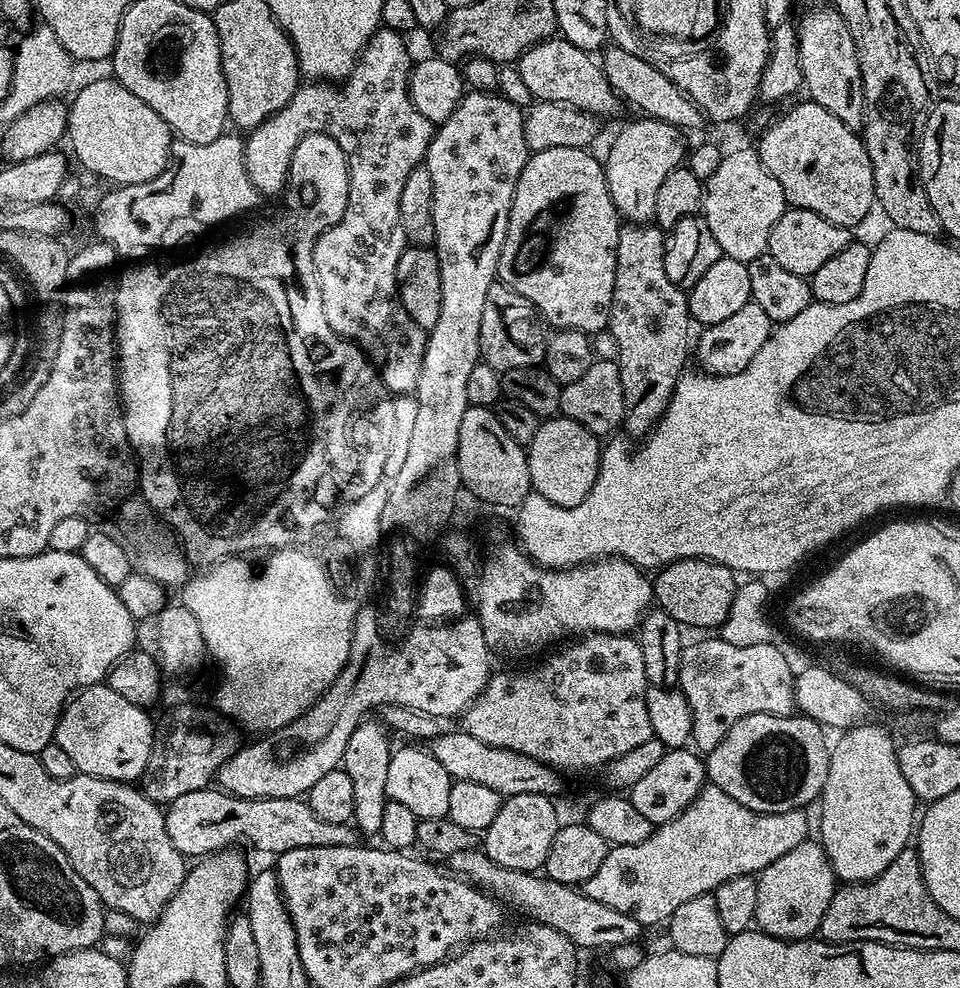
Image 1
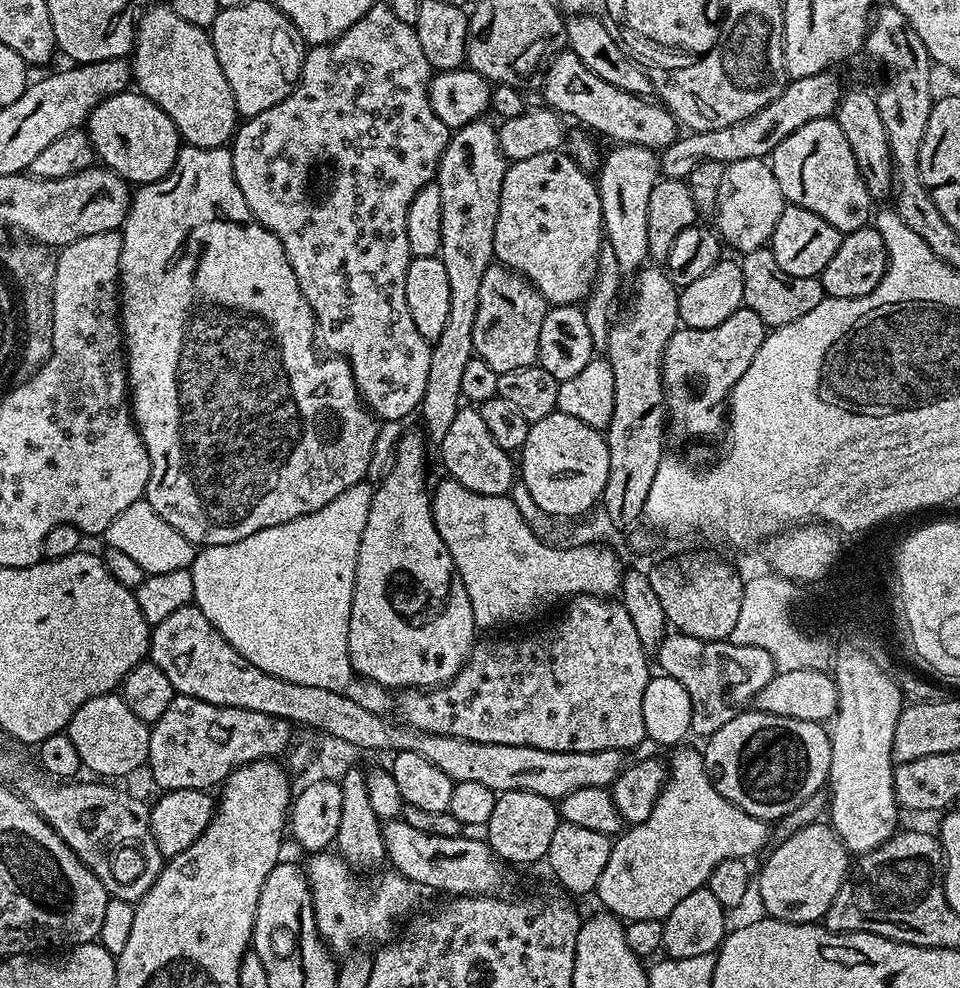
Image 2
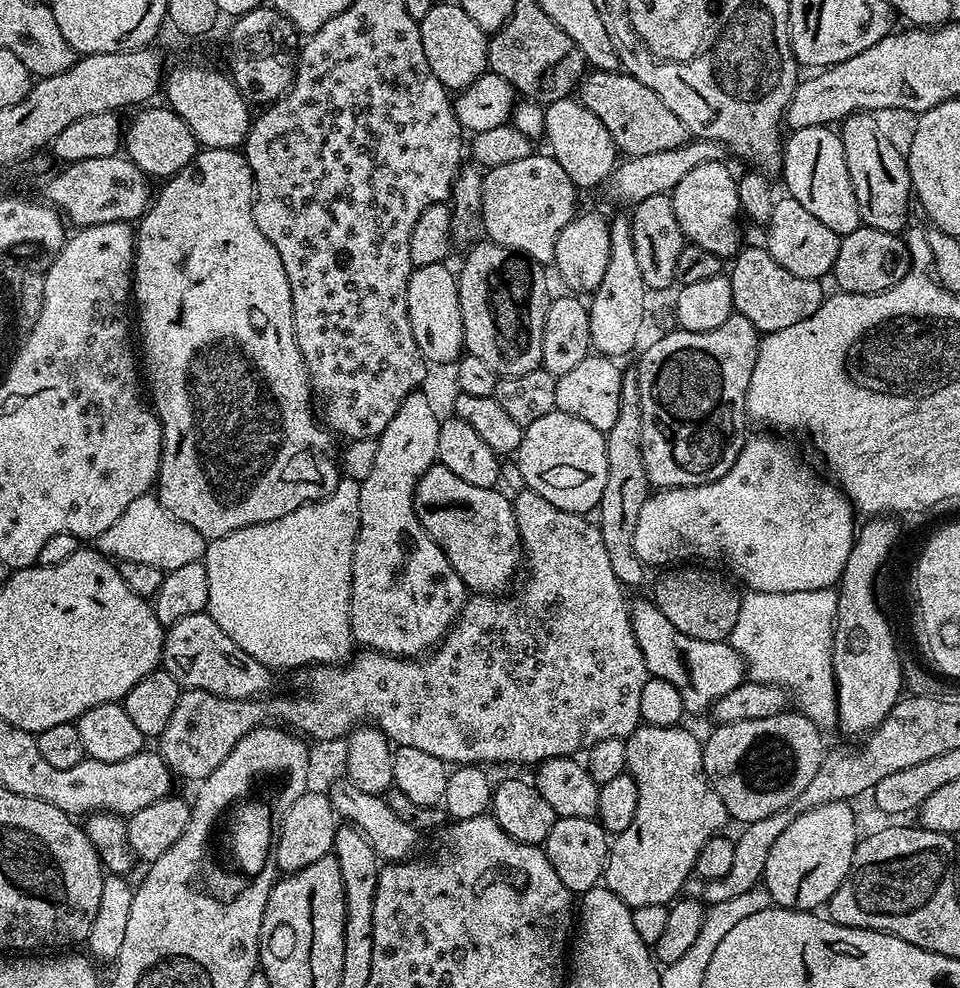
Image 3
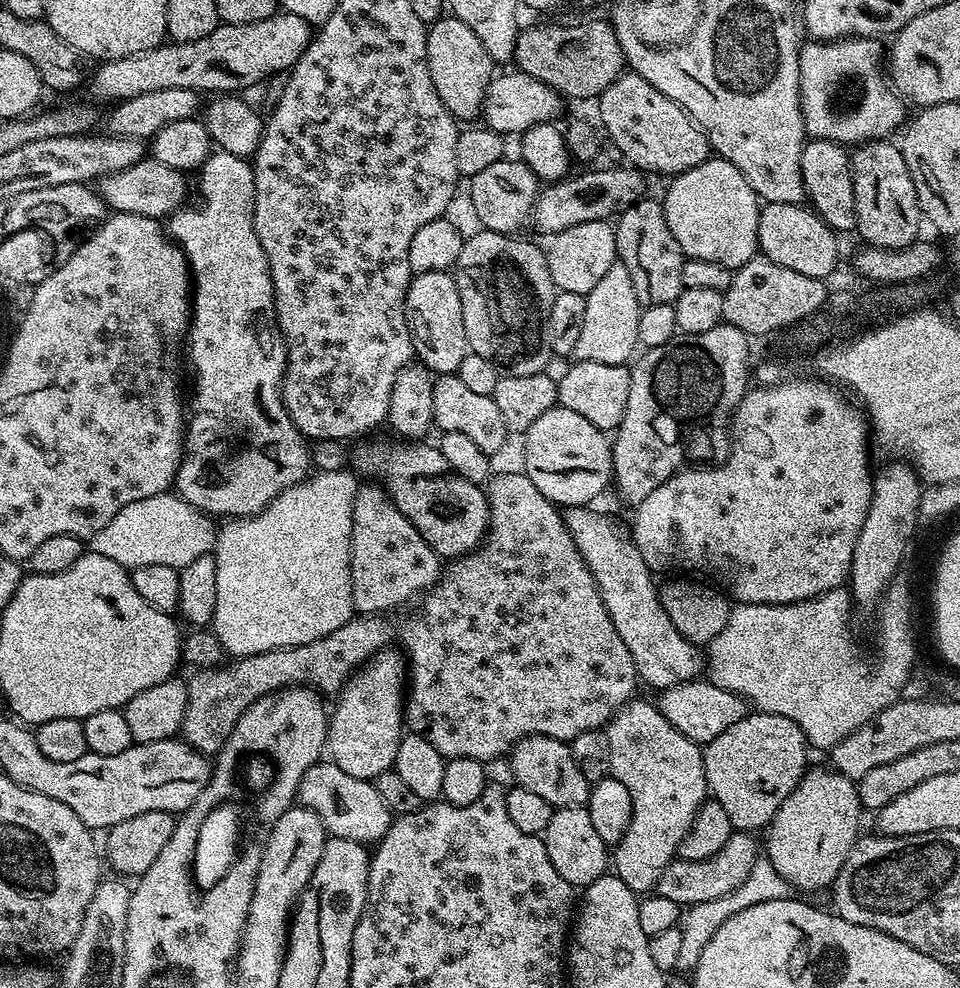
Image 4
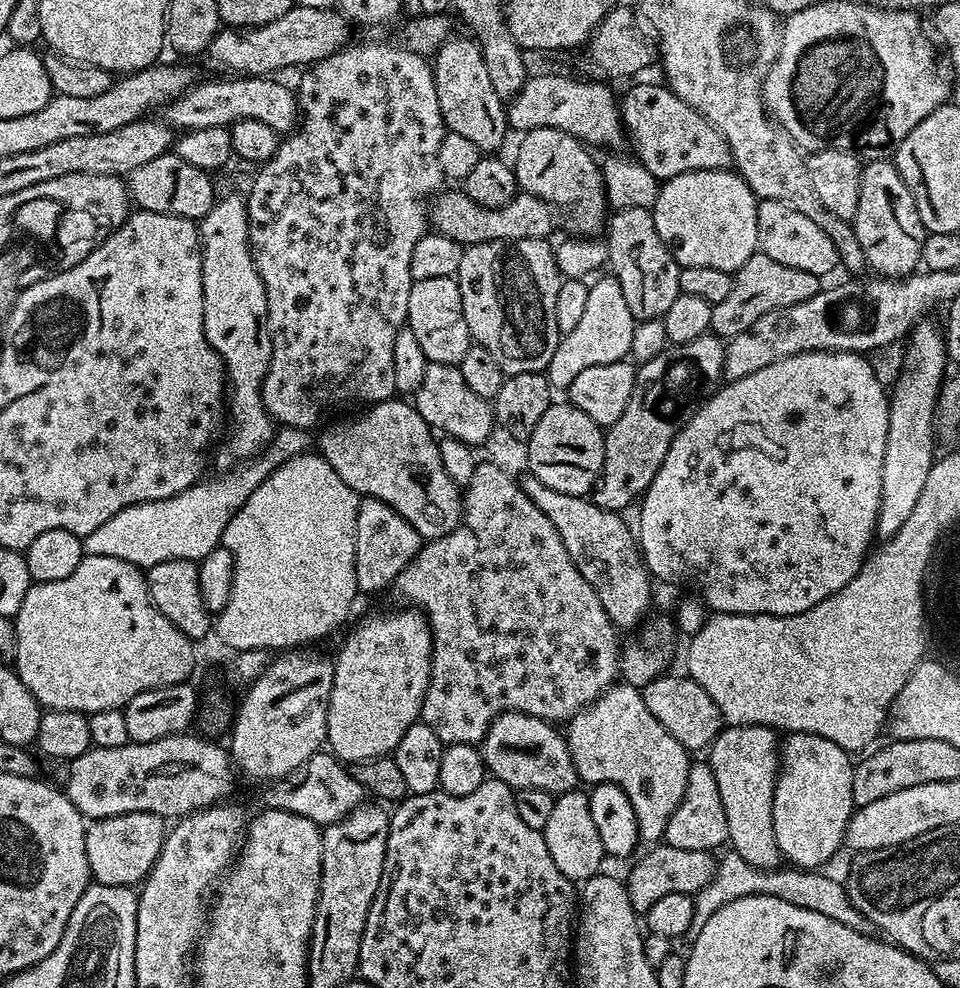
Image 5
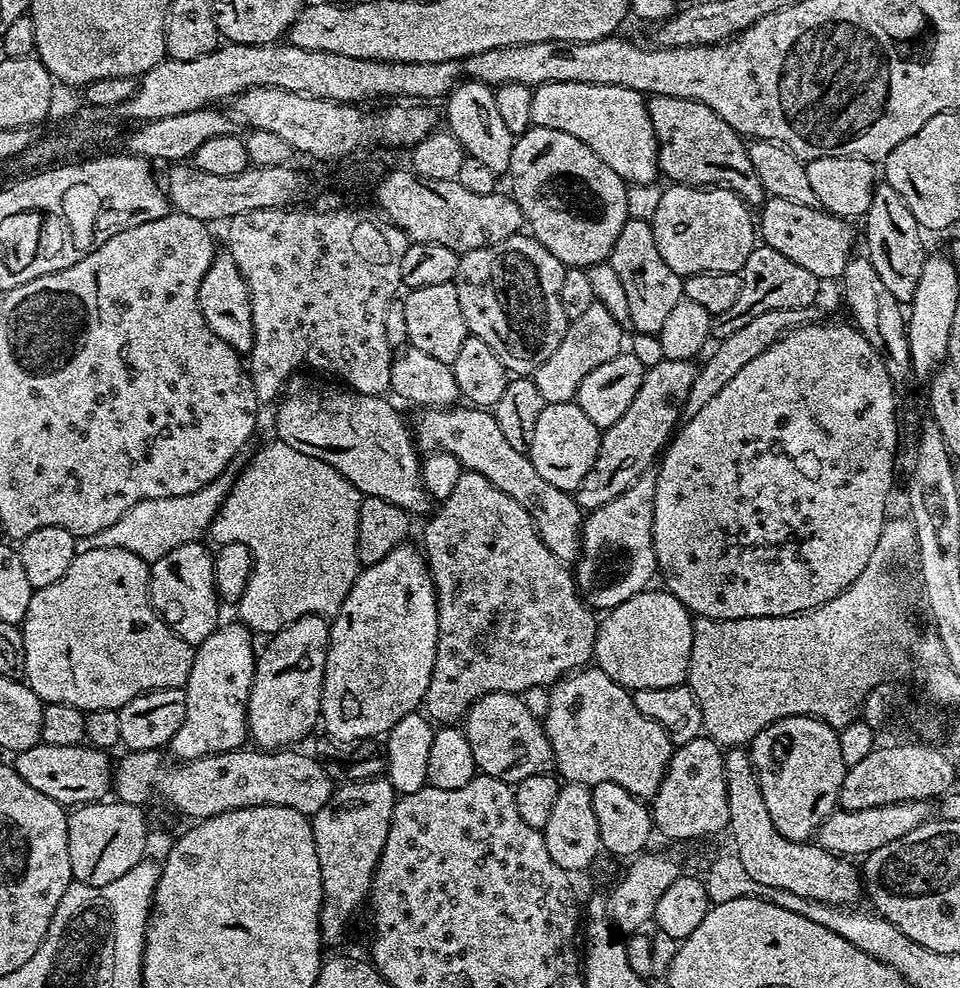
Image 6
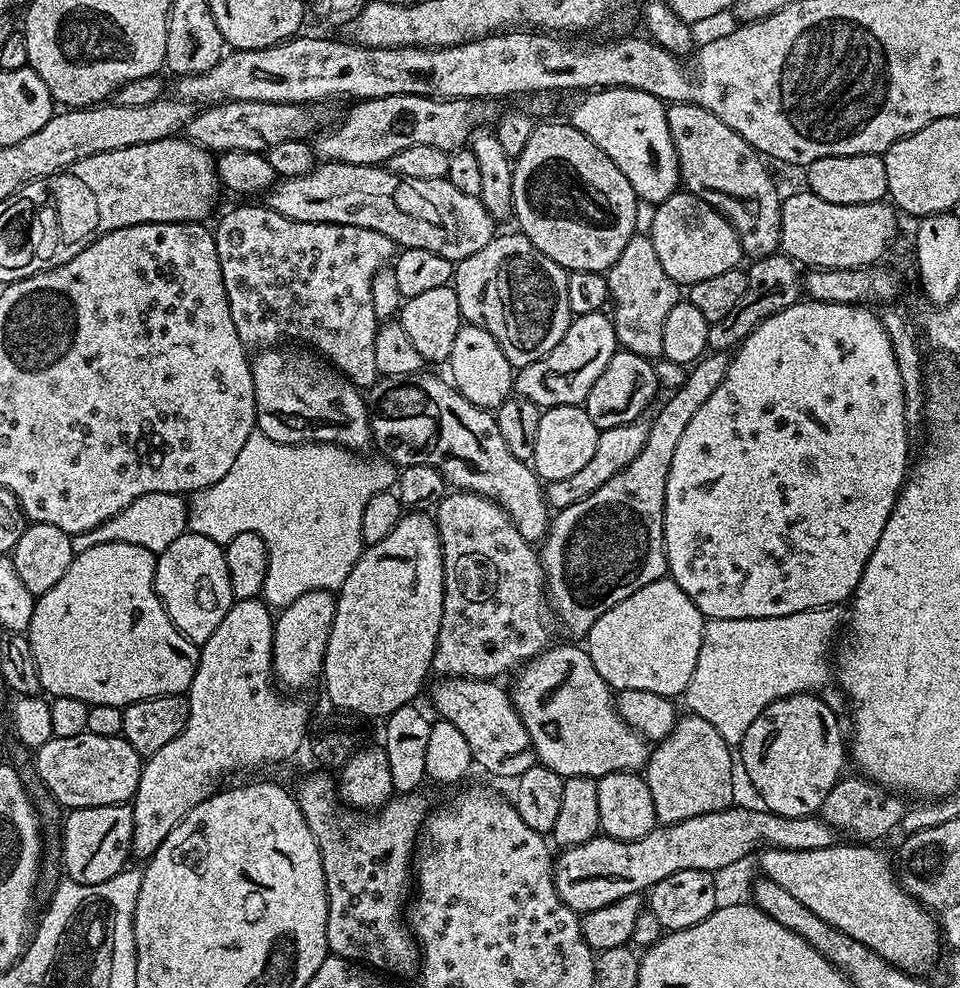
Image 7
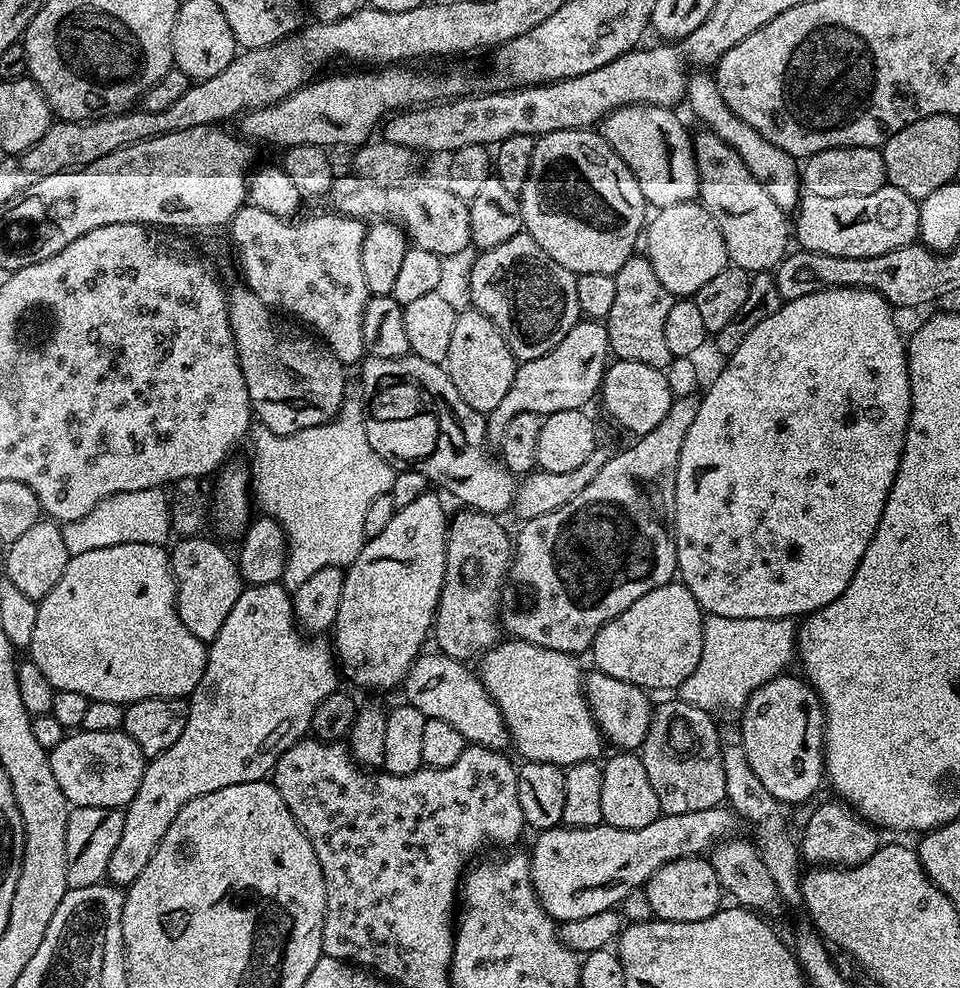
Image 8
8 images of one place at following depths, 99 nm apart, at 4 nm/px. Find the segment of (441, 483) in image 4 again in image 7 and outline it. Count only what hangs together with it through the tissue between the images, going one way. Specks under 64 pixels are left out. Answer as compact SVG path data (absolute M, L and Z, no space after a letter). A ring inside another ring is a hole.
M273 346L255 353L251 361L256 403L256 427L266 438L283 444L340 444L349 450L364 450L373 443L370 408L361 389L336 371L315 351L300 346Z

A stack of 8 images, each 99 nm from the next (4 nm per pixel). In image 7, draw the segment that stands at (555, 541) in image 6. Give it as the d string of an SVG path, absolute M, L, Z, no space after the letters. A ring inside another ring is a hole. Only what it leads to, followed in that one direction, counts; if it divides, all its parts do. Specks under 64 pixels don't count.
M428 370L409 376L385 376L377 379L366 392L375 447L380 447L384 451L381 453L397 466L430 462L453 489L489 496L495 504L502 505L522 538L530 542L543 541L548 534L550 509L545 485L536 475L535 468L529 461L519 460L514 458L514 454L510 454L496 425L496 417L489 409L474 406L474 402L466 399L445 377L444 380L440 376L431 376Z

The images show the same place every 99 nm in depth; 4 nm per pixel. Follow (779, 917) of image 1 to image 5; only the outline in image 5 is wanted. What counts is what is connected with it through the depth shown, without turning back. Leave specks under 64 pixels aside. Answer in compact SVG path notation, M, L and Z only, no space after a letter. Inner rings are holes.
M809 732L785 735L779 749L780 775L776 777L772 817L774 838L778 842L781 857L789 865L801 870L820 870L824 863L844 844L844 831L856 808L854 802L853 757L842 746Z

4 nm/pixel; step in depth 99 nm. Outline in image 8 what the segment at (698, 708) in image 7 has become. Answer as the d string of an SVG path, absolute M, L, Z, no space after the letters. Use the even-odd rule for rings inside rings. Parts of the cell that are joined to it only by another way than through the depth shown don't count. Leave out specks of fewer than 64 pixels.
M709 616L703 617L704 621L704 641L702 642L702 654L701 661L698 662L697 669L682 684L678 689L679 699L685 700L690 706L698 706L702 710L713 714L719 714L719 712L736 712L735 714L743 713L745 706L748 704L748 699L754 694L756 688L760 688L766 682L770 682L778 675L781 675L785 671L784 668L788 663L793 663L794 657L798 652L798 628L791 619L787 620L775 620L774 618L722 618L721 616Z

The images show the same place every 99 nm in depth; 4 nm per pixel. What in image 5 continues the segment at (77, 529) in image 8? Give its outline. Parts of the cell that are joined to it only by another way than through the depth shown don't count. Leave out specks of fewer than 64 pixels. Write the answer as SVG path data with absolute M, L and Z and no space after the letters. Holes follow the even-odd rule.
M277 427L272 439L256 455L233 463L229 472L224 472L213 480L201 479L170 498L138 502L134 506L118 510L114 518L106 518L98 530L90 530L90 534L82 537L85 556L118 558L141 570L171 560L199 562L206 558L206 554L210 554L210 550L221 547L230 518L238 514L246 498L250 498L250 494L254 494L254 490L266 482L270 473L278 470L278 466L290 462L290 458L305 455L311 449L308 448L311 444L313 447L312 435L306 428Z

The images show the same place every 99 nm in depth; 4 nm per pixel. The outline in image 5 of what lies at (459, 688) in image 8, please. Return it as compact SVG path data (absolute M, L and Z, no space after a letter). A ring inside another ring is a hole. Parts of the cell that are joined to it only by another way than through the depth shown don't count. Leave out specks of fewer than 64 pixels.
M504 712L488 728L480 753L484 755L484 767L495 779L509 784L514 790L521 788L541 788L553 794L573 791L578 777L568 741L561 729L547 720L521 712Z

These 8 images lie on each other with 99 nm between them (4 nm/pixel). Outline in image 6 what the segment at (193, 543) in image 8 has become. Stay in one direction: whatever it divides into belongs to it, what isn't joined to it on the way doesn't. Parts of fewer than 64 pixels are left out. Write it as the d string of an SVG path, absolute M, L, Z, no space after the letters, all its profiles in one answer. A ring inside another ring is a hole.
M197 542L178 546L170 550L170 554L162 554L162 558L151 561L148 570L148 598L153 608L172 627L174 634L193 646L206 642L222 623L222 601L214 582L213 553L210 548L208 552L206 545Z

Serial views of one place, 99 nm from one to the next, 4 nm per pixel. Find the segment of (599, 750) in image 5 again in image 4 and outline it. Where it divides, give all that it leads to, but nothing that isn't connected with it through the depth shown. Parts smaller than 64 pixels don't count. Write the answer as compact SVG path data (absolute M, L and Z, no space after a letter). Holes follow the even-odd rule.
M633 698L608 721L603 729L604 748L608 751L607 775L613 776L626 790L630 790L632 799L632 817L626 834L614 845L610 864L614 875L622 878L626 886L637 894L648 894L656 887L656 879L667 864L677 859L682 838L692 829L696 812L704 805L709 795L706 774L704 773L704 754L701 745L695 744L686 734L674 730L666 718L662 718L655 703Z

